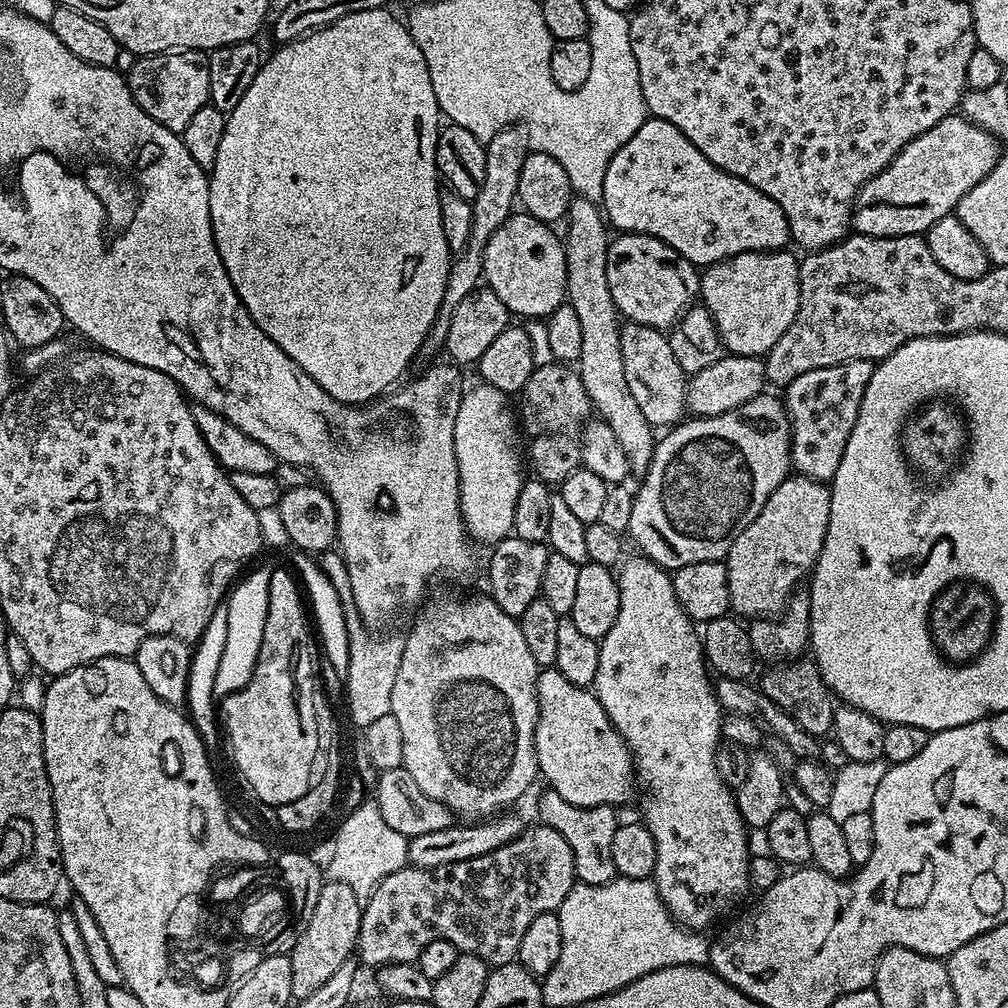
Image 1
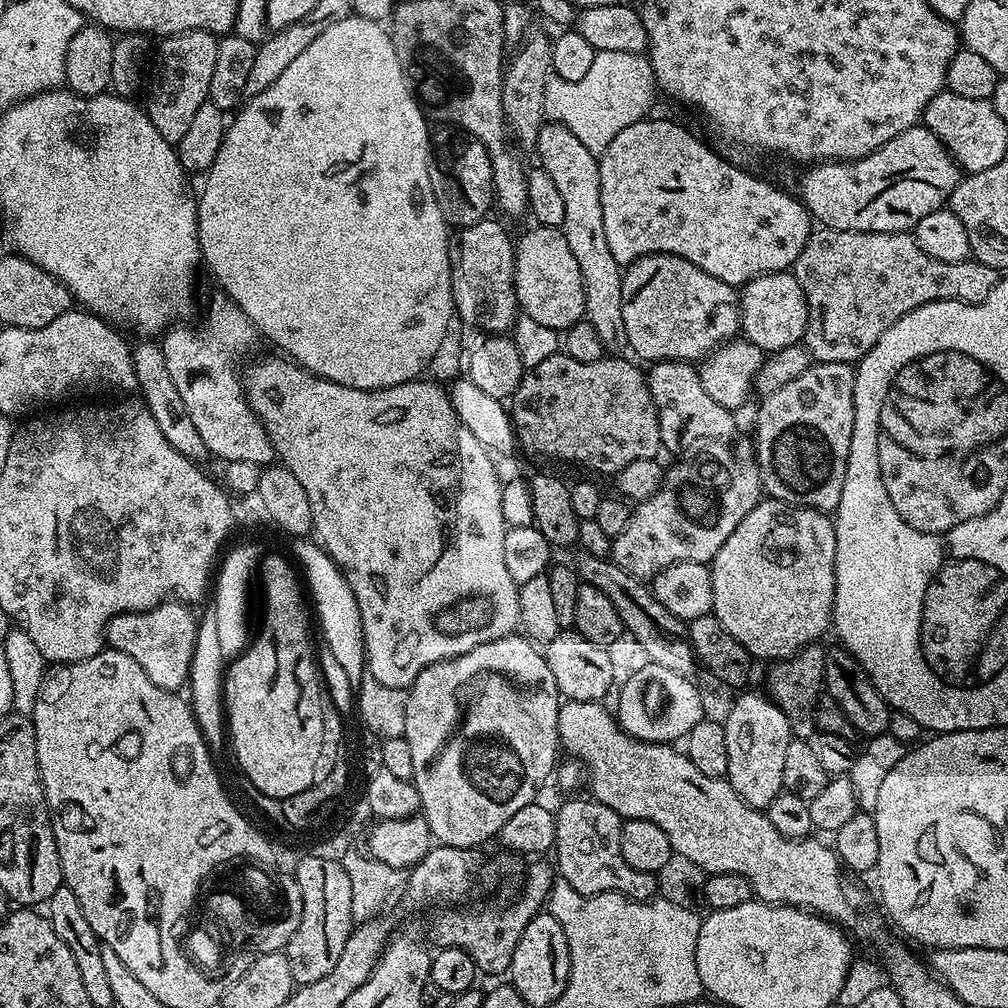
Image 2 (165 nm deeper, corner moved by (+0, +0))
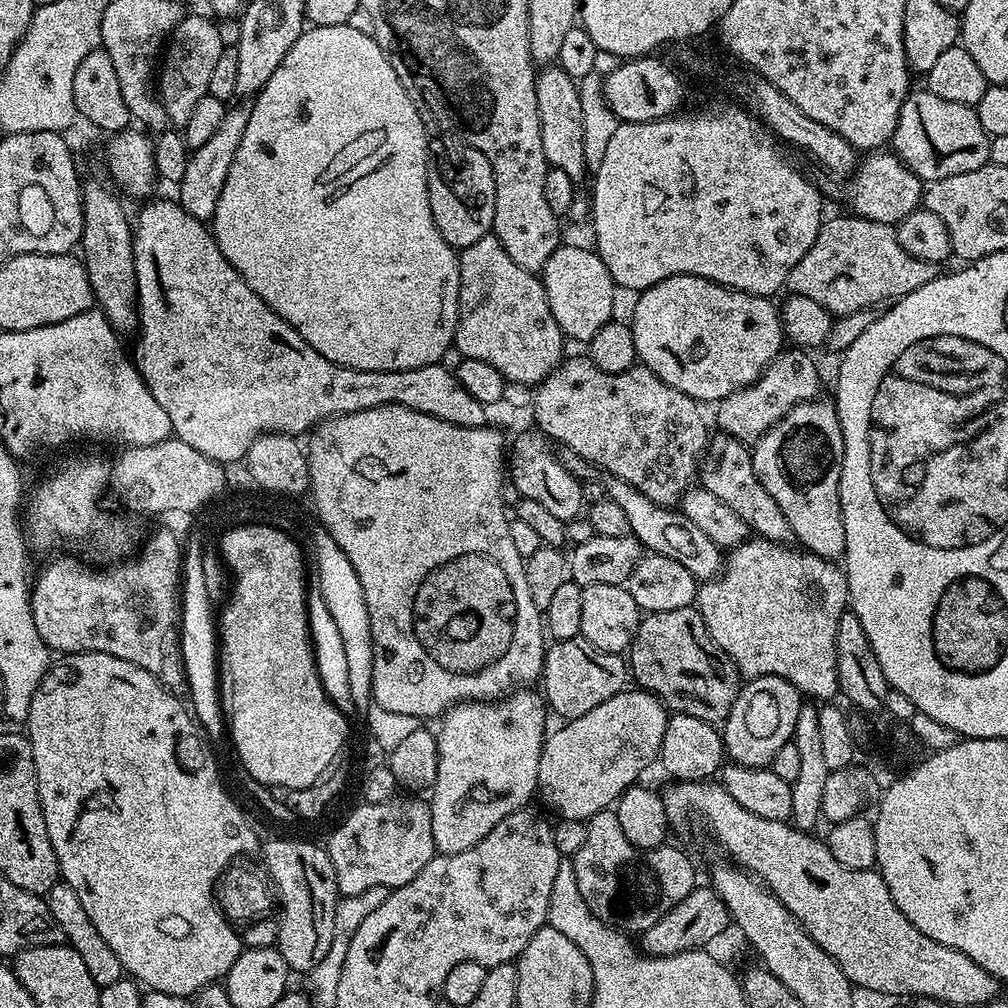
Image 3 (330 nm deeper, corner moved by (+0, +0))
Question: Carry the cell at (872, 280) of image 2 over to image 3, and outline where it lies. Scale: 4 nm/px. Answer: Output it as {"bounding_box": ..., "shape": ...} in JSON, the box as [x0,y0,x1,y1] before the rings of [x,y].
{"bounding_box":[786,215,938,318],"shape":[[[843,215],[821,223],[814,246],[810,246],[810,250],[802,254],[798,266],[790,270],[786,285],[789,293],[814,298],[818,306],[839,318],[895,302],[926,286],[926,282],[938,275],[937,265],[922,262],[922,258],[914,258],[914,254],[902,250],[893,225]]]}

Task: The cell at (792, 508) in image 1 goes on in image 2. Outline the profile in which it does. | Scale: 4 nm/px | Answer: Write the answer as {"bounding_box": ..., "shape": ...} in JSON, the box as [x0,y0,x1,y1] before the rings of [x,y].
{"bounding_box":[710,499,836,661],"shape":[[[761,499],[760,503],[754,506],[754,510],[750,510],[750,514],[746,514],[746,518],[742,518],[742,522],[738,522],[734,534],[730,534],[730,538],[726,538],[726,542],[722,542],[722,550],[718,550],[718,554],[714,554],[710,567],[714,582],[714,602],[711,615],[716,616],[718,622],[722,622],[722,626],[726,626],[726,630],[730,634],[734,634],[734,638],[738,638],[738,642],[742,642],[748,655],[757,661],[786,660],[795,652],[801,652],[808,644],[819,641],[820,635],[824,631],[829,631],[832,623],[834,594],[836,593],[836,525],[831,515],[819,512],[817,508],[800,508],[796,504],[787,504],[781,500]]]}

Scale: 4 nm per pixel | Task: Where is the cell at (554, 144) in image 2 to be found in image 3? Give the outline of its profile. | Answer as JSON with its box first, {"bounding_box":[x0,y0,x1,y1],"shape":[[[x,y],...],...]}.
{"bounding_box":[536,66,589,182],"shape":[[[544,66],[536,74],[536,93],[538,94],[538,122],[542,126],[542,154],[546,154],[549,165],[561,168],[570,176],[572,181],[580,182],[583,176],[589,175],[586,166],[586,150],[582,146],[582,102],[577,81],[566,74],[558,66]]]}

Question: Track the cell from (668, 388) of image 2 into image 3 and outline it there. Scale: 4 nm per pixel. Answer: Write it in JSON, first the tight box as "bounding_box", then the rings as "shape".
{"bounding_box":[698,435,796,545],"shape":[[[713,435],[706,449],[698,480],[703,488],[714,494],[714,498],[726,502],[726,506],[730,506],[730,510],[734,510],[734,514],[738,514],[738,518],[742,518],[742,522],[746,522],[746,526],[759,539],[786,545],[795,541],[796,535],[794,530],[790,530],[790,522],[786,522],[786,514],[782,514],[778,502],[770,498],[754,470],[752,454],[747,443],[732,436]]]}

